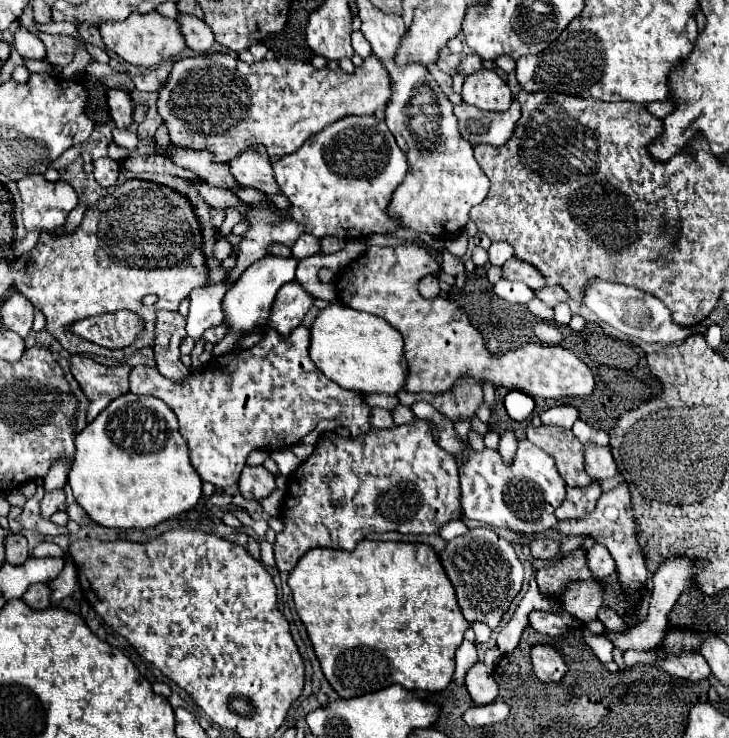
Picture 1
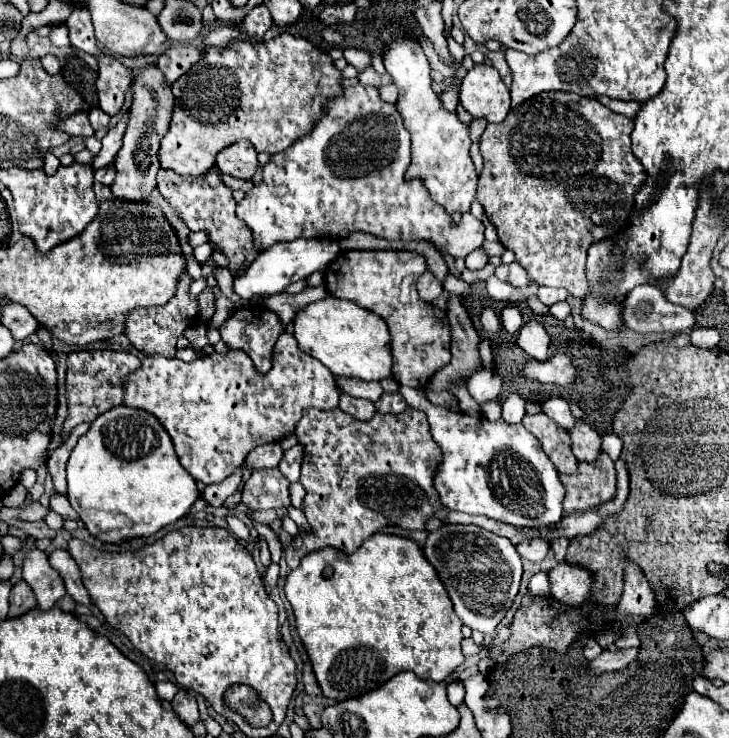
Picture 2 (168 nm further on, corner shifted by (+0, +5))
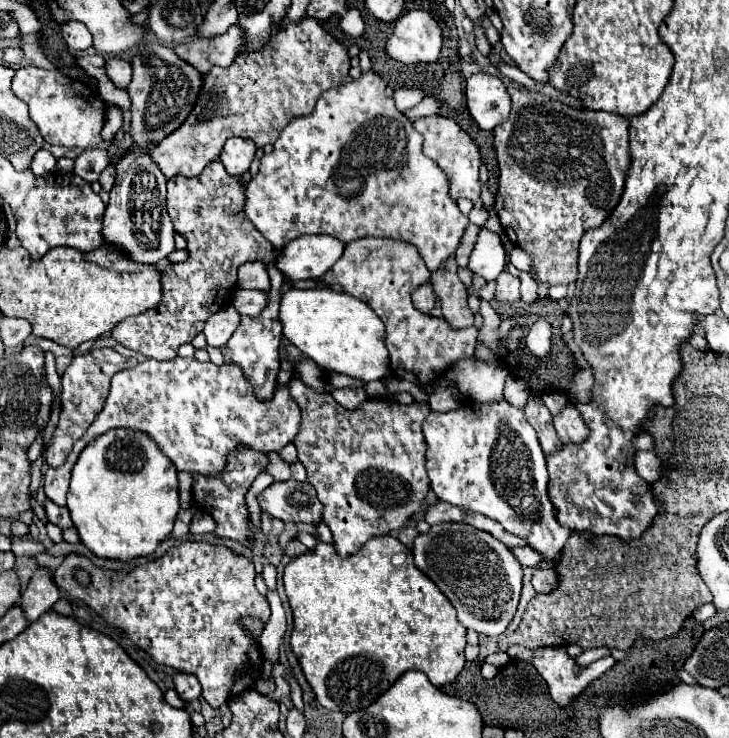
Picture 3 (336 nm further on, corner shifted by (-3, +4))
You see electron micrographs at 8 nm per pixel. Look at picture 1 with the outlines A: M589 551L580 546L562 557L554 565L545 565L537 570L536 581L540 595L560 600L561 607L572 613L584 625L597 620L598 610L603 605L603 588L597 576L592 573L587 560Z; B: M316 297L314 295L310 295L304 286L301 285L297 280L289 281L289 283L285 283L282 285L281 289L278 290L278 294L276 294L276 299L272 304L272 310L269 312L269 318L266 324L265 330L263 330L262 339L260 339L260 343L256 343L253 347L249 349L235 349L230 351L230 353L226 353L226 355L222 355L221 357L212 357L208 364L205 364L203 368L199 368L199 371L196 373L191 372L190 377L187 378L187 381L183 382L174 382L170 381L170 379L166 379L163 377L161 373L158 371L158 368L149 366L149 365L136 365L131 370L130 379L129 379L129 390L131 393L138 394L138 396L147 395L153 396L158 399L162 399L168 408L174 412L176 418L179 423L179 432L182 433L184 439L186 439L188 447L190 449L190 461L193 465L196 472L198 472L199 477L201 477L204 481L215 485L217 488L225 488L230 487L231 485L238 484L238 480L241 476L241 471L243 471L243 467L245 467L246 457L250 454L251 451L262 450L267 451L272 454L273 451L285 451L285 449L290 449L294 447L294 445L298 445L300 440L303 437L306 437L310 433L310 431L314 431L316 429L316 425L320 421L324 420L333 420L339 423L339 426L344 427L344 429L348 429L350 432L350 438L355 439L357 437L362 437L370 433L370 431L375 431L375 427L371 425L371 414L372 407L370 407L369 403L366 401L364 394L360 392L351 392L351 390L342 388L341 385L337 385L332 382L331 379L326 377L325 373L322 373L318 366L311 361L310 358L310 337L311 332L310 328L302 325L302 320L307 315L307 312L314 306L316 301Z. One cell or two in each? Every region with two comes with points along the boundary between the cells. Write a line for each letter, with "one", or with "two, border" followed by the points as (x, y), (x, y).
A: two, border (599, 581), (585, 579), (573, 583), (561, 600)
B: two, border (301, 324), (298, 324), (287, 335), (282, 335), (275, 328), (266, 328)

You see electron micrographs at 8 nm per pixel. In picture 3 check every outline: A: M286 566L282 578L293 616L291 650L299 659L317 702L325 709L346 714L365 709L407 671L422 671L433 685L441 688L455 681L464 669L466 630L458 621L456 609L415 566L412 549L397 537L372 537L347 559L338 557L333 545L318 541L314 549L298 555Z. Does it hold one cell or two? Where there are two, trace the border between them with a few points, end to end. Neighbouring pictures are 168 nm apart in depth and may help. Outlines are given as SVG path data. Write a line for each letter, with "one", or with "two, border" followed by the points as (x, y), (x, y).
A: one

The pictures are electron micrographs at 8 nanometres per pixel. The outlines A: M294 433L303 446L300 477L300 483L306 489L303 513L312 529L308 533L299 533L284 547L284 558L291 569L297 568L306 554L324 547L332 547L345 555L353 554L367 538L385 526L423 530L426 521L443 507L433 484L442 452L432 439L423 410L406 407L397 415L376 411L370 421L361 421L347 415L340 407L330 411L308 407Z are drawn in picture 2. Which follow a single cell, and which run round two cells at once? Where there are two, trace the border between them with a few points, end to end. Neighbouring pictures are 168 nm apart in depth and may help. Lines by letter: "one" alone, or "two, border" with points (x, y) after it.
A: one

